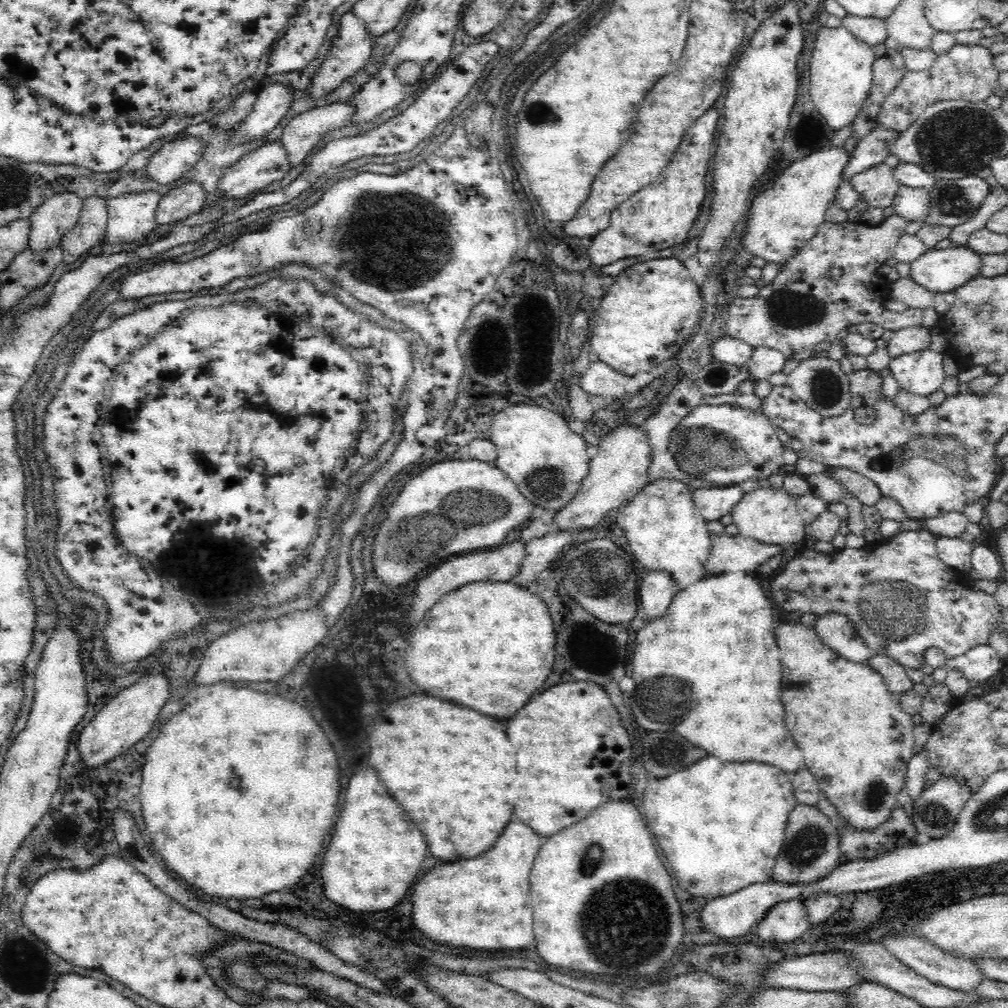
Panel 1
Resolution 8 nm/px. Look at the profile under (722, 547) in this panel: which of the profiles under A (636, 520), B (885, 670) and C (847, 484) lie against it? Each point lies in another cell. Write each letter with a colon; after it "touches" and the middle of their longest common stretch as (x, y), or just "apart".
A: touches (707, 555)
B: apart
C: apart

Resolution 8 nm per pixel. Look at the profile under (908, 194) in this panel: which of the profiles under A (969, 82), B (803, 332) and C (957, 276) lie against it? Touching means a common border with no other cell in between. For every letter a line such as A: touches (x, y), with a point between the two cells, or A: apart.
A: apart
B: touches (901, 216)
C: apart

